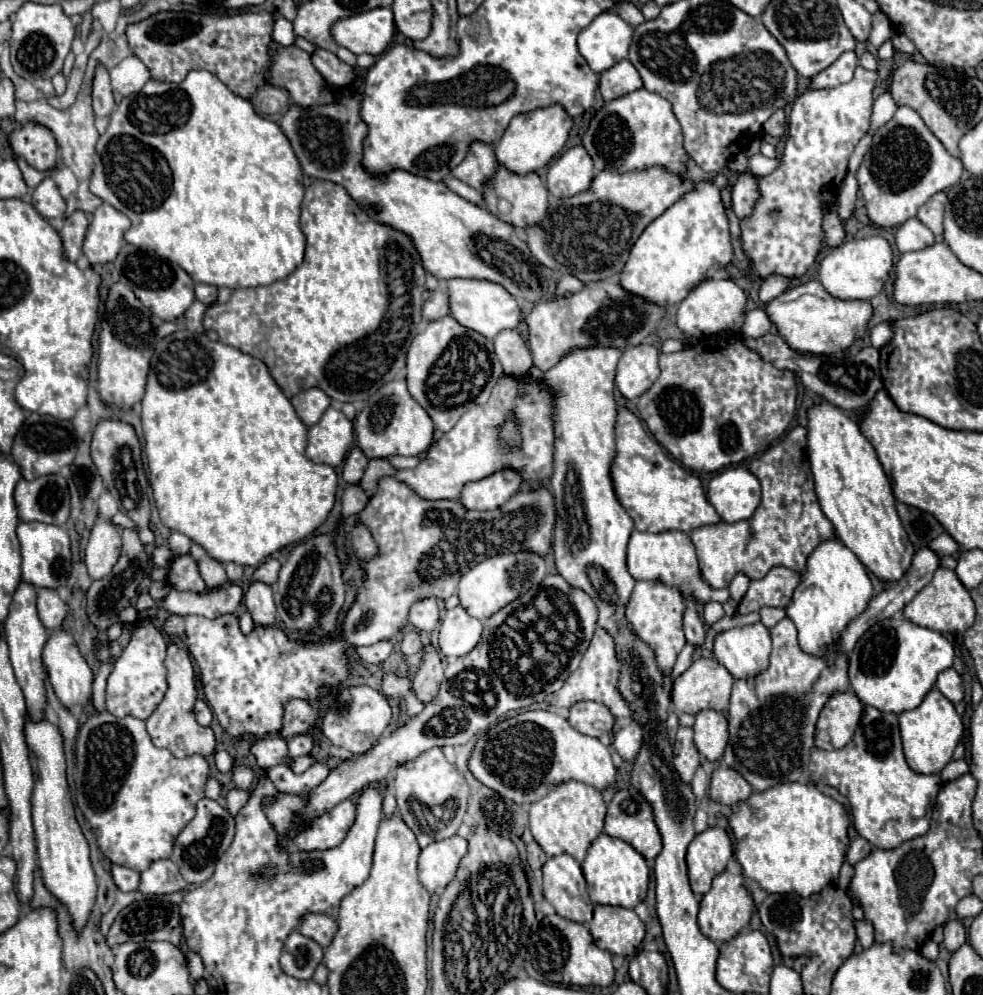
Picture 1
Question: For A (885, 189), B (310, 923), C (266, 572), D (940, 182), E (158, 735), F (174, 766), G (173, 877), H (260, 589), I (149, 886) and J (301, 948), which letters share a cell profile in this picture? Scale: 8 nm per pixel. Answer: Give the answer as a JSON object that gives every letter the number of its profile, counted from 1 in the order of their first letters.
{"A":1,"B":2,"C":3,"D":1,"E":4,"F":5,"G":6,"H":7,"I":6,"J":8}

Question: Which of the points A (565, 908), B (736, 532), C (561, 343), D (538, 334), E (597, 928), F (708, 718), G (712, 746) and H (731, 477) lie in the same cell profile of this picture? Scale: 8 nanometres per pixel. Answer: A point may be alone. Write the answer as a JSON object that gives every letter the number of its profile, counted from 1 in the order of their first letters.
{"A":1,"B":2,"C":3,"D":3,"E":4,"F":5,"G":5,"H":6}

